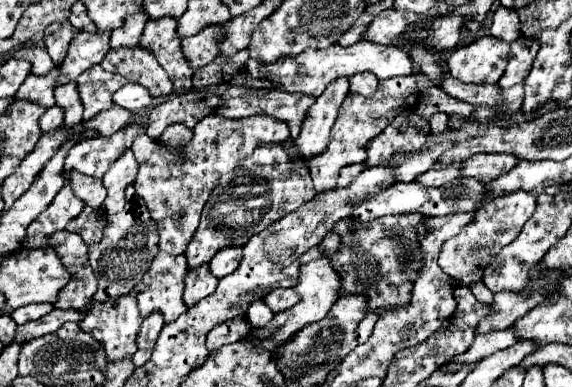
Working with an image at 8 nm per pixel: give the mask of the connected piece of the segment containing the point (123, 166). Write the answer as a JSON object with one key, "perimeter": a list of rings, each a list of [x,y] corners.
{"perimeter":[[[127,149],[125,155],[117,159],[103,177],[107,189],[107,199],[103,203],[103,209],[107,213],[117,213],[125,207],[125,187],[133,183],[135,175],[137,175],[137,161],[133,151]]]}

